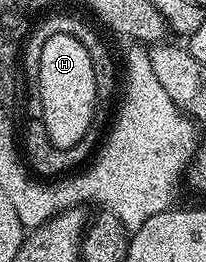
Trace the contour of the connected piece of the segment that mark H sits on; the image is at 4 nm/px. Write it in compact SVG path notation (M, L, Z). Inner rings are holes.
M55 35L51 39L45 39L37 88L39 88L37 106L40 109L44 129L49 141L55 145L56 149L72 148L74 144L92 132L91 124L95 121L95 100L100 100L101 94L97 91L97 79L93 75L93 63L89 59L89 51L81 47L81 43L73 39L73 36Z

